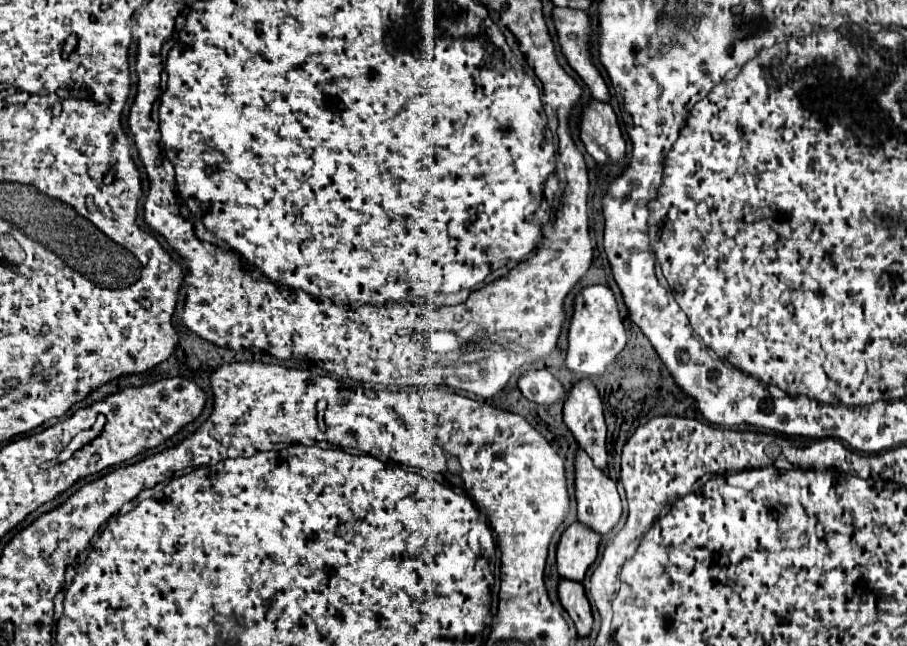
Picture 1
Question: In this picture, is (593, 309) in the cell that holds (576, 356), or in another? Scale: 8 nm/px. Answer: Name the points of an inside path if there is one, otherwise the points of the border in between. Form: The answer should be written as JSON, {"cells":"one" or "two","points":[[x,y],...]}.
{"cells":"one","points":[[589,328]]}

